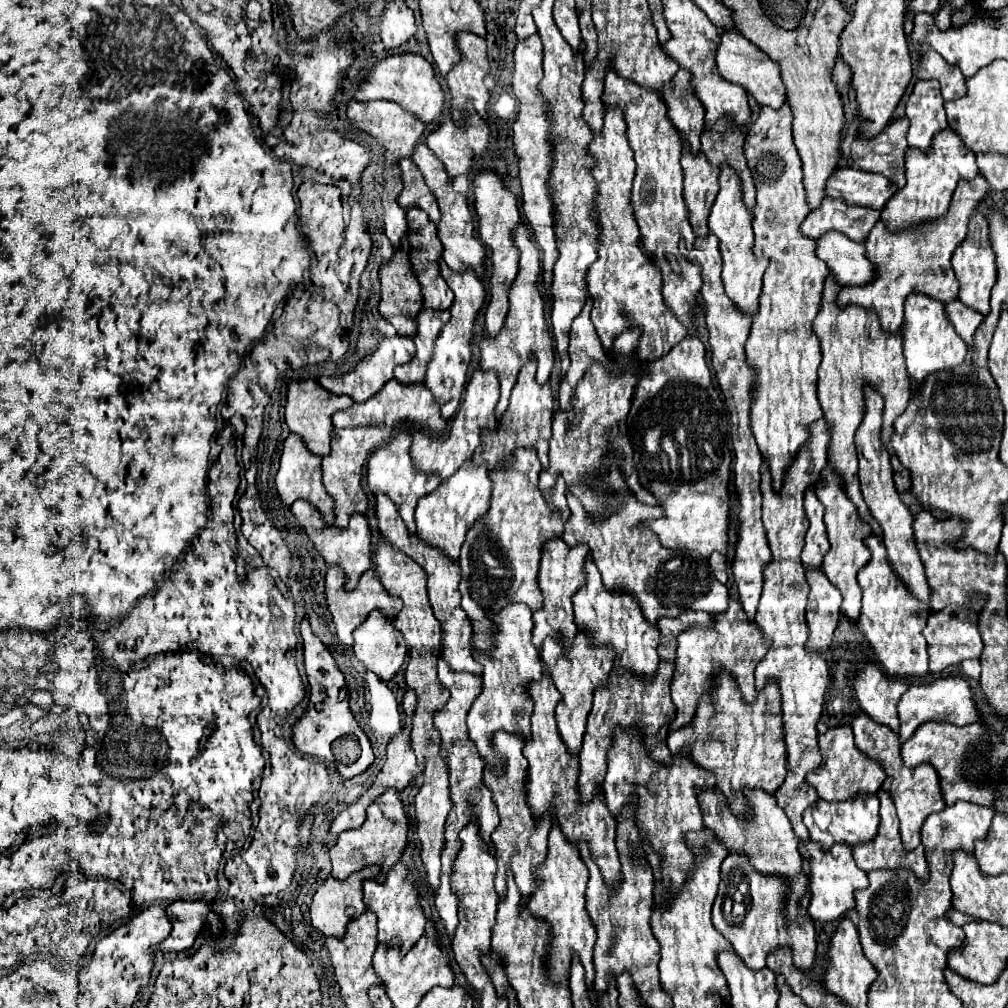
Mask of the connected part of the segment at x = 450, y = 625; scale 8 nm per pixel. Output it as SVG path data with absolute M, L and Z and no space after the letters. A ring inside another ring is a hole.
M382 493L378 495L378 503L376 503L376 517L378 517L378 527L380 527L380 535L392 543L392 547L396 547L398 551L406 553L410 559L414 559L418 565L422 565L422 569L428 575L428 599L430 605L434 609L434 617L440 619L442 623L442 649L440 649L440 657L448 663L448 667L452 671L468 671L468 673L476 673L482 675L482 665L474 659L472 655L472 647L470 647L470 635L472 635L472 621L468 619L466 611L460 607L460 591L458 591L458 581L460 581L460 567L458 563L452 563L448 557L444 557L438 549L432 549L428 543L420 541L416 535L410 535L404 521L398 517L398 509L394 507L394 503L388 497L382 497Z

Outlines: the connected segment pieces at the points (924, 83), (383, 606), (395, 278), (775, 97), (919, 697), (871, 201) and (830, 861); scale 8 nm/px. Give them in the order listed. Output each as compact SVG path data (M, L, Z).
M920 79L906 103L906 117L910 119L908 147L928 151L936 133L946 129L944 99L938 81Z
M334 565L328 569L328 572L325 577L325 594L328 609L332 613L332 619L334 619L334 625L336 625L336 631L338 631L338 639L344 643L344 645L352 645L352 633L354 629L368 617L368 613L372 613L374 609L380 609L386 617L394 617L402 605L400 601L392 599L386 589L382 587L380 579L376 577L376 573L372 569L368 569L360 581L358 581L358 587L354 591L348 591L344 589L344 583L346 581L345 573L338 566Z
M390 261L380 269L382 299L380 315L392 323L398 335L416 335L416 315L422 309L422 287L410 261Z
M726 31L720 35L720 43L716 47L716 67L726 81L742 85L746 93L750 93L760 105L778 109L786 99L786 87L780 79L778 65L738 31Z
M948 677L948 679L938 679L930 685L910 687L898 701L898 717L900 717L898 739L900 739L900 743L904 743L912 737L916 727L926 721L946 721L946 723L954 723L954 725L968 725L968 723L978 721L980 713L972 701L972 691L970 691L968 683L960 677Z
M838 167L826 181L826 195L844 199L848 205L882 209L896 193L896 185L878 173L866 173L854 167Z
M814 841L800 845L802 861L810 865L810 905L808 915L814 921L836 921L854 909L854 893L868 887L868 875L856 867L852 849L848 845L832 845L832 849L820 849Z

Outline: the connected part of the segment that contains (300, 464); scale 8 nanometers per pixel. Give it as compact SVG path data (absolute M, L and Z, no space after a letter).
M290 433L284 441L284 447L282 447L282 457L280 457L280 469L278 469L278 475L276 475L276 491L280 495L280 501L290 507L294 501L298 499L304 499L308 501L310 505L316 507L316 511L322 515L322 521L324 523L332 523L334 521L334 513L332 513L332 499L328 497L328 493L324 491L324 485L322 485L322 457L316 457L314 453L310 453L306 449L306 445L302 443L302 439L294 433Z

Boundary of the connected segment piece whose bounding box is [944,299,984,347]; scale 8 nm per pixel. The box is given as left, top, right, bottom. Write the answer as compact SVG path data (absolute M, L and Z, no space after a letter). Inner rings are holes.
M958 299L944 303L944 309L946 309L946 315L948 315L950 323L952 323L954 329L958 331L958 335L964 339L964 343L966 343L968 347L972 347L974 331L978 329L978 325L982 323L984 317L982 317L978 311L968 309L966 305L962 305Z

